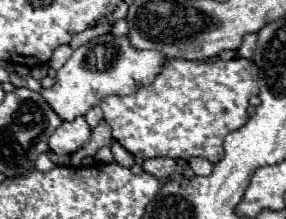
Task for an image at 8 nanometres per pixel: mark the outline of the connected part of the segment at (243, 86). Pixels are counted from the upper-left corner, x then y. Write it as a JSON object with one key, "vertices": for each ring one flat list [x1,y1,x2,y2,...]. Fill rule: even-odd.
{"vertices":[[216,56,206,62,188,60,188,64,184,64,184,60,168,60,152,84,140,88,130,96,106,96,100,100,100,108,104,112,104,120,112,128,114,140,134,156,142,154,144,160,158,156,190,160,202,156,216,164,224,156,222,142,226,134,238,130,248,122,246,108,252,94,258,94,258,70,256,64,248,58,222,60]]}

